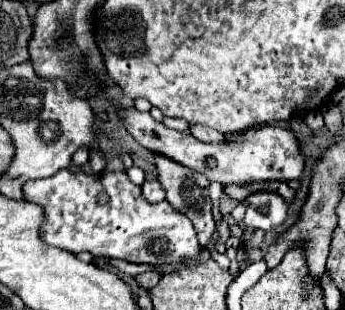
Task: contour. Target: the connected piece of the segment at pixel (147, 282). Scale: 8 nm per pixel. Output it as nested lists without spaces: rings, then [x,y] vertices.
[[[147,271],[147,273],[141,273],[141,275],[137,275],[135,277],[135,281],[137,281],[137,285],[139,287],[143,287],[143,289],[151,289],[153,285],[157,285],[157,281],[159,281],[159,273],[155,273],[155,271]]]

